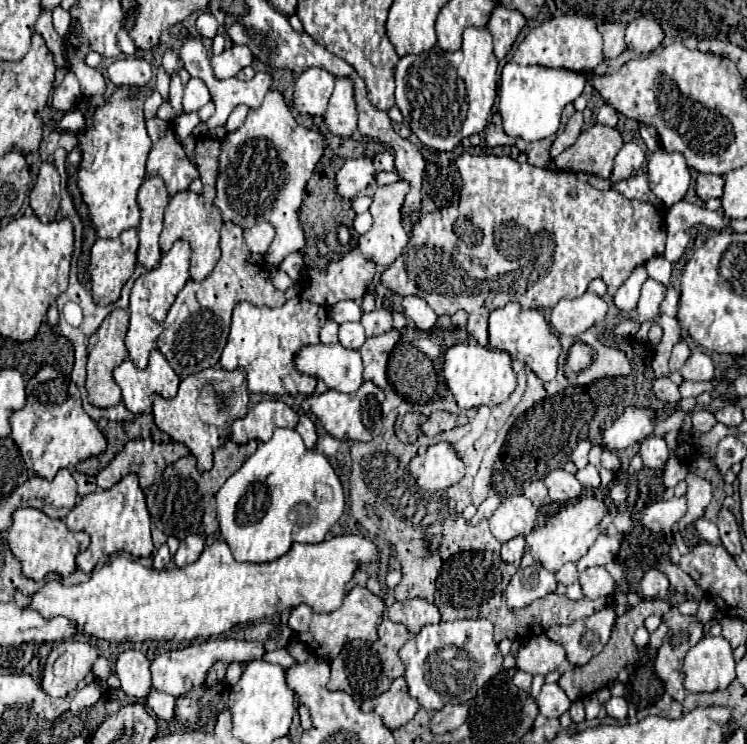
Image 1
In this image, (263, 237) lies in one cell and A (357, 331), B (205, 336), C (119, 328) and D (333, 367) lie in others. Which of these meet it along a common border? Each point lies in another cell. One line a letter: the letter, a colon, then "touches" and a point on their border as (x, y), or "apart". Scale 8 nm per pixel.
A: apart
B: touches (245, 241)
C: apart
D: apart

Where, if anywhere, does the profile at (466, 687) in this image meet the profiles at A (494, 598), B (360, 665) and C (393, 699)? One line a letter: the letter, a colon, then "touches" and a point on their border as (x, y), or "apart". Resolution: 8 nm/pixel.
A: touches (467, 618)
B: touches (399, 655)
C: touches (409, 693)

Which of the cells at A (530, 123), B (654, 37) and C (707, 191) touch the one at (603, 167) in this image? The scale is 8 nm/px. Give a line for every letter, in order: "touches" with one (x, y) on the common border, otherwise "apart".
A: apart
B: apart
C: apart

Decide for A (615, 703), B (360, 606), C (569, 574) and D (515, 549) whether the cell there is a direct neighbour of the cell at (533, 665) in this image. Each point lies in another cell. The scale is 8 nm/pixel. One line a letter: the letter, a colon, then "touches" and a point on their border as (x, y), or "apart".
A: apart
B: apart
C: apart
D: apart

